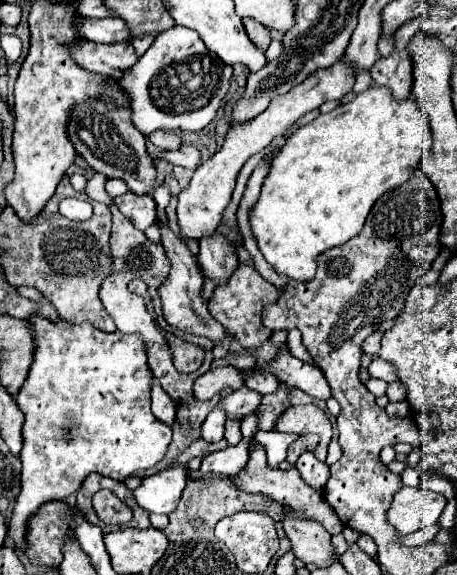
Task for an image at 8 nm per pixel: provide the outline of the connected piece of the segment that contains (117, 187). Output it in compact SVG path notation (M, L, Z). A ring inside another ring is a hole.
M109 178L105 185L105 189L112 199L128 192L128 187L125 182L117 178Z

